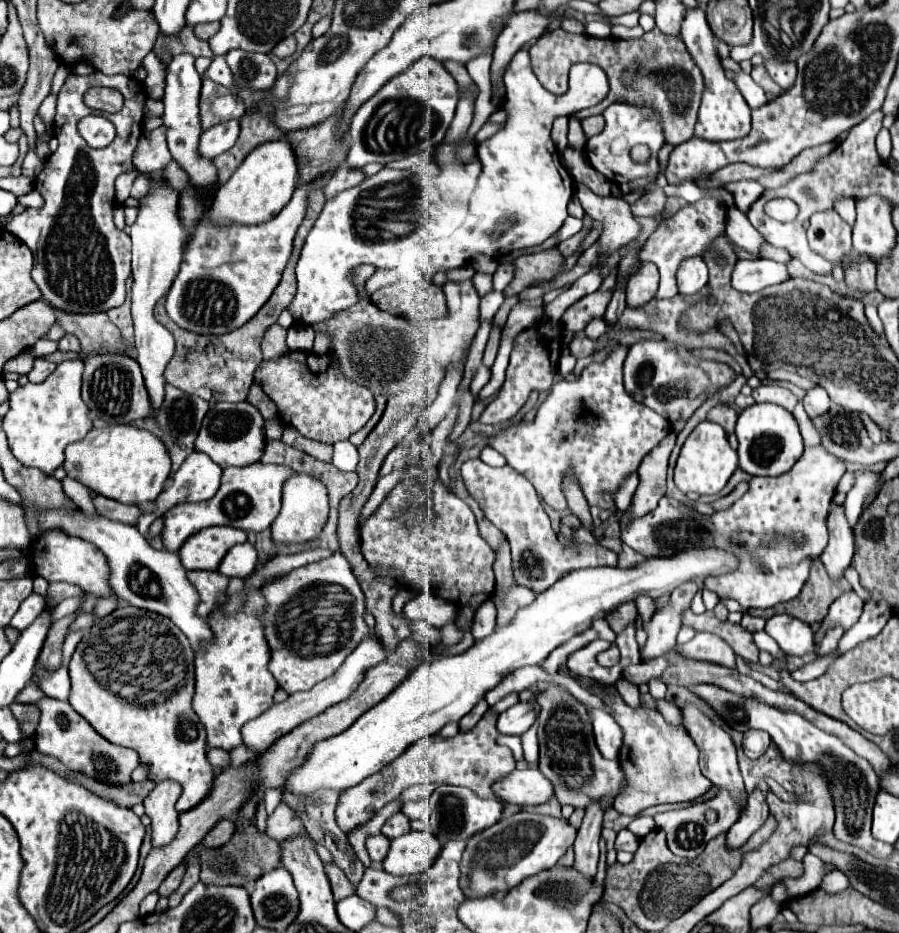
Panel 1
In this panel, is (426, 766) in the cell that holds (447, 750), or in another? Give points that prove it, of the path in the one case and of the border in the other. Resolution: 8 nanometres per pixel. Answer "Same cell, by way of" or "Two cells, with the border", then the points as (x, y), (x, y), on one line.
Same cell, by way of (433, 752)

